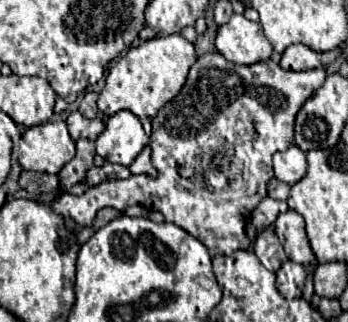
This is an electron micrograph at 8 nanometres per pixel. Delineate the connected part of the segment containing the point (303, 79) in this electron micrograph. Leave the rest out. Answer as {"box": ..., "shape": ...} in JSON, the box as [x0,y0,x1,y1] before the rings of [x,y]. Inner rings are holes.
{"box":[48,53,326,255],"shape":[[[206,53],[198,57],[198,61],[192,65],[188,79],[182,87],[182,91],[174,97],[174,101],[166,103],[158,117],[152,119],[152,167],[156,169],[156,175],[150,177],[150,195],[154,197],[110,197],[110,181],[104,181],[102,185],[88,189],[84,195],[72,195],[62,193],[56,199],[48,203],[52,211],[64,217],[76,219],[80,225],[90,225],[96,211],[100,207],[114,207],[118,211],[124,211],[130,205],[142,205],[150,211],[160,211],[166,221],[182,227],[188,235],[202,241],[210,255],[230,255],[238,249],[248,249],[250,239],[246,235],[246,223],[250,219],[252,209],[266,197],[266,185],[274,177],[272,169],[272,155],[276,151],[284,151],[294,143],[294,119],[298,109],[304,105],[304,101],[324,83],[326,71],[322,67],[310,69],[310,71],[286,71],[274,61],[260,61],[254,65],[234,65],[226,61],[220,53]],[[216,167],[216,171],[224,173],[228,177],[228,187],[222,191],[216,191],[208,185],[206,173],[208,169]]]}

